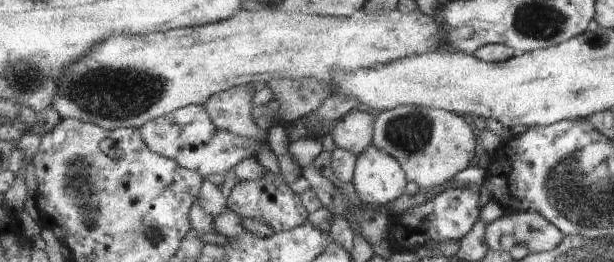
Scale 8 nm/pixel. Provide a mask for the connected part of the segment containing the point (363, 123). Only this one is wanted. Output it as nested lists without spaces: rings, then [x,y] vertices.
[[[369,110],[349,113],[331,127],[334,144],[343,150],[363,154],[373,142],[376,115]]]

